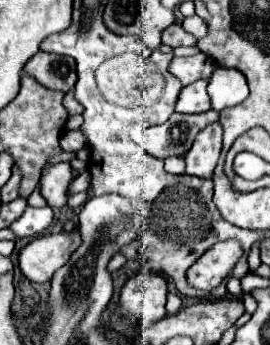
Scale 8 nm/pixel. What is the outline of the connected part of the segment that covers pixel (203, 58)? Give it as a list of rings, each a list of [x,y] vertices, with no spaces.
[[[202,52],[196,56],[174,57],[170,64],[170,72],[182,82],[183,87],[199,79],[208,79],[214,69],[213,60]]]

